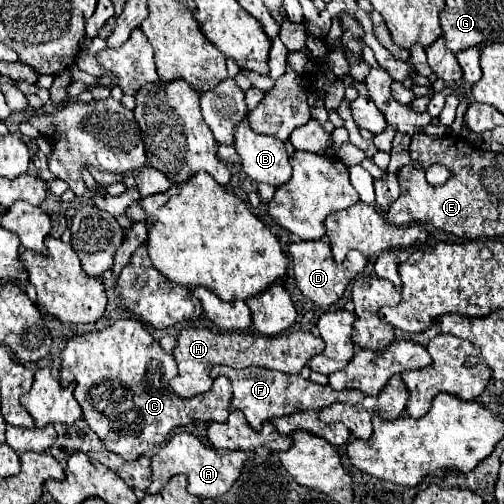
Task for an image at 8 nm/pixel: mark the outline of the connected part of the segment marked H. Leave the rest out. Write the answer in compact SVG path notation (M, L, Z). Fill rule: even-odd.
M186 326L180 330L174 358L178 362L178 376L172 378L170 386L180 398L192 398L204 394L212 386L210 370L216 364L232 366L232 368L248 368L248 366L264 366L270 370L300 374L300 370L308 364L308 360L324 350L324 340L314 336L312 332L282 332L278 336L262 336L254 332L214 332L204 326Z

